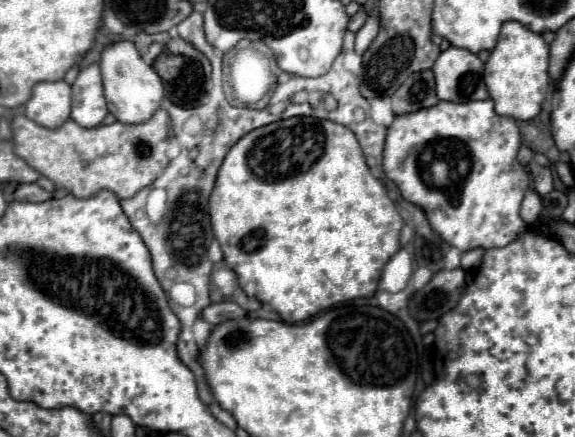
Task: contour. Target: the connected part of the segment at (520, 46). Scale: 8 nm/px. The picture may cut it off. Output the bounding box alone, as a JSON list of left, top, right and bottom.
[483,21,551,121]

